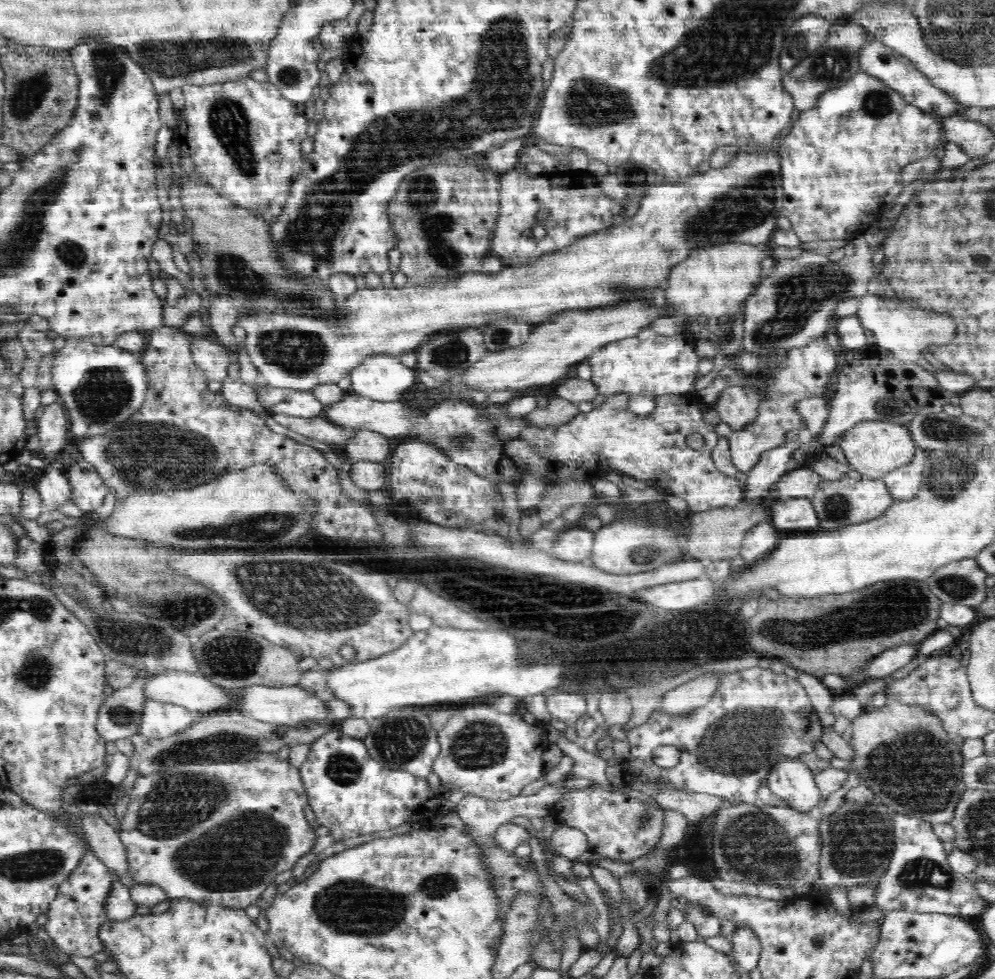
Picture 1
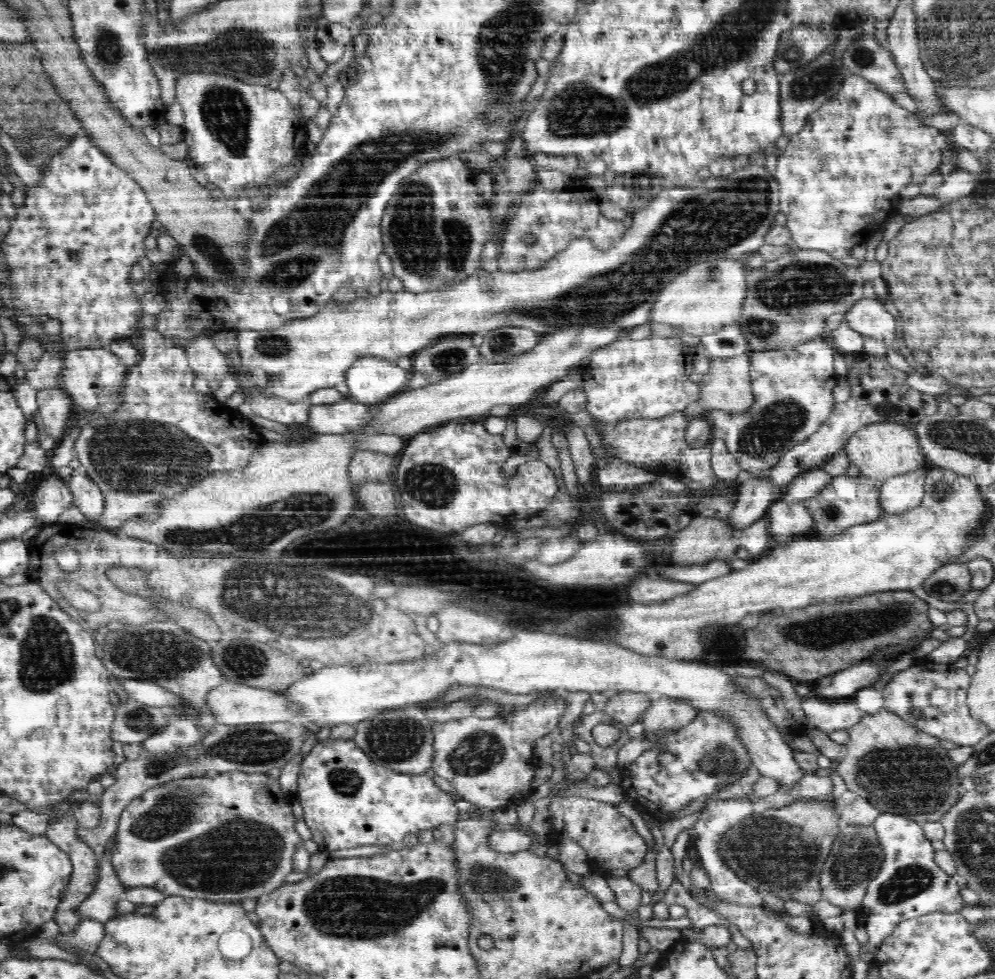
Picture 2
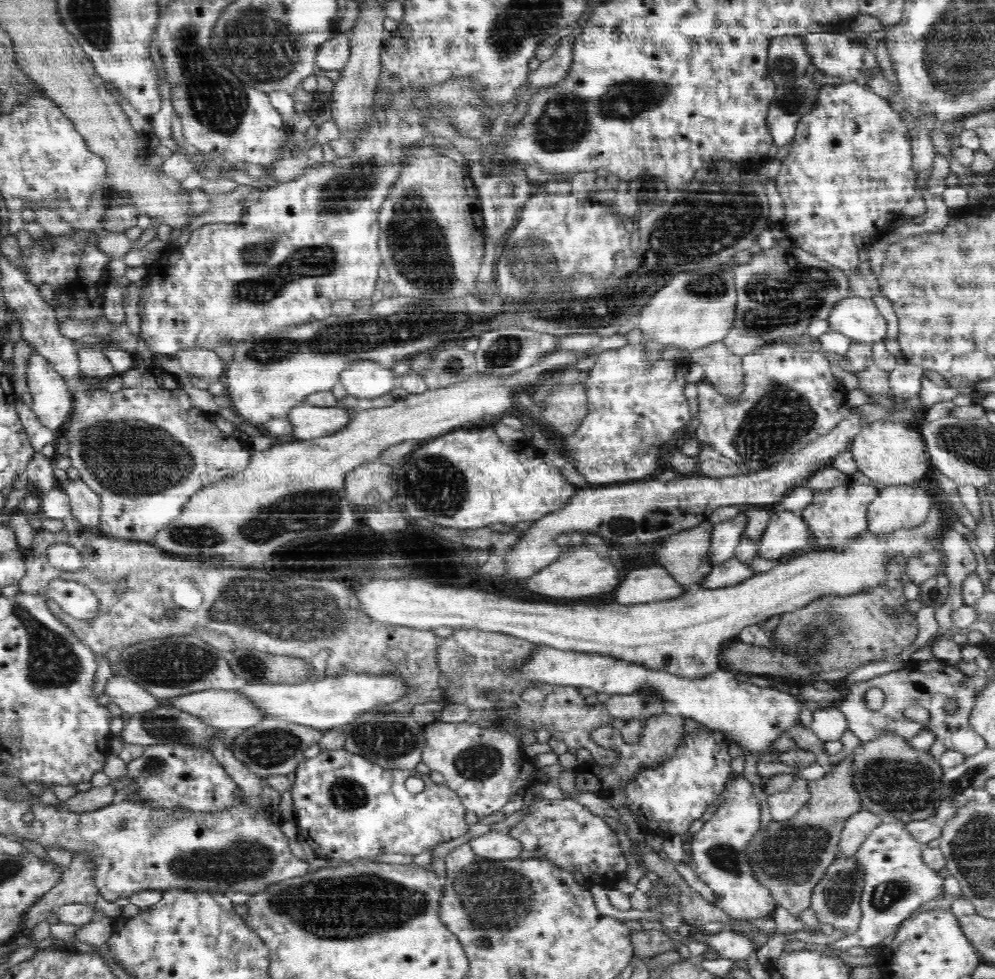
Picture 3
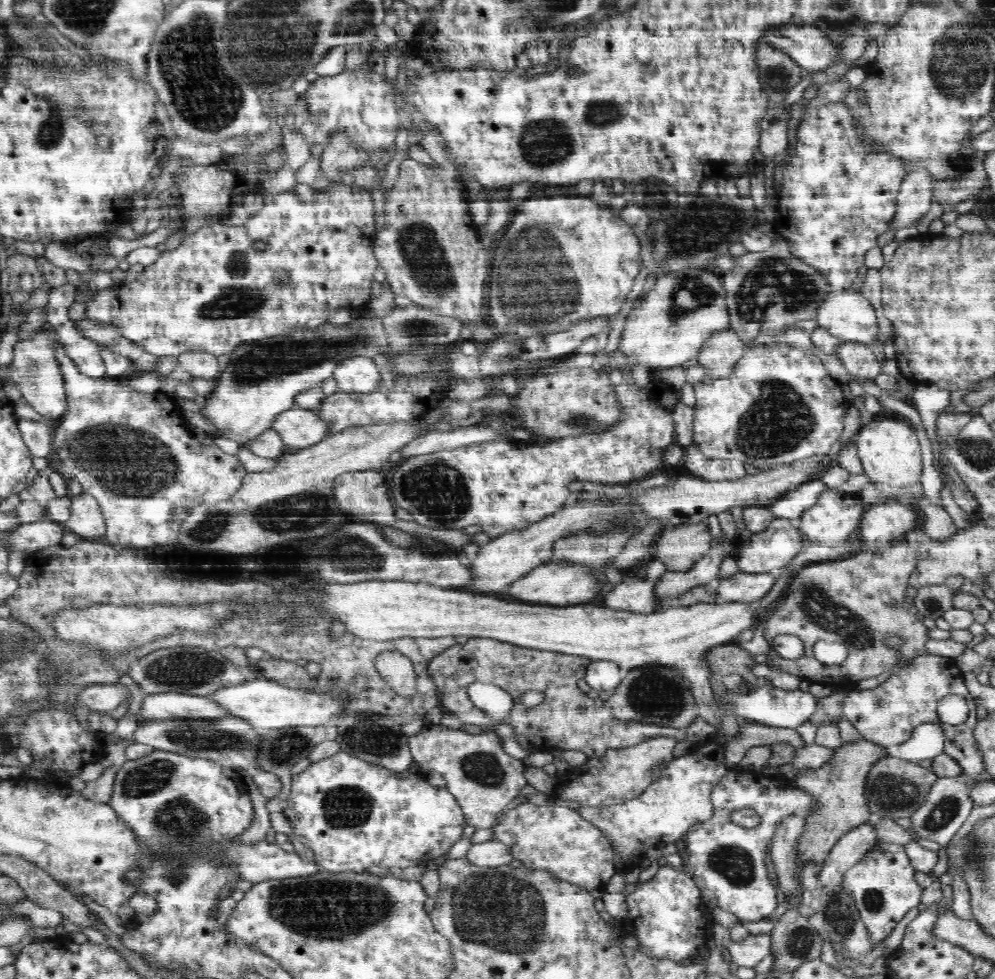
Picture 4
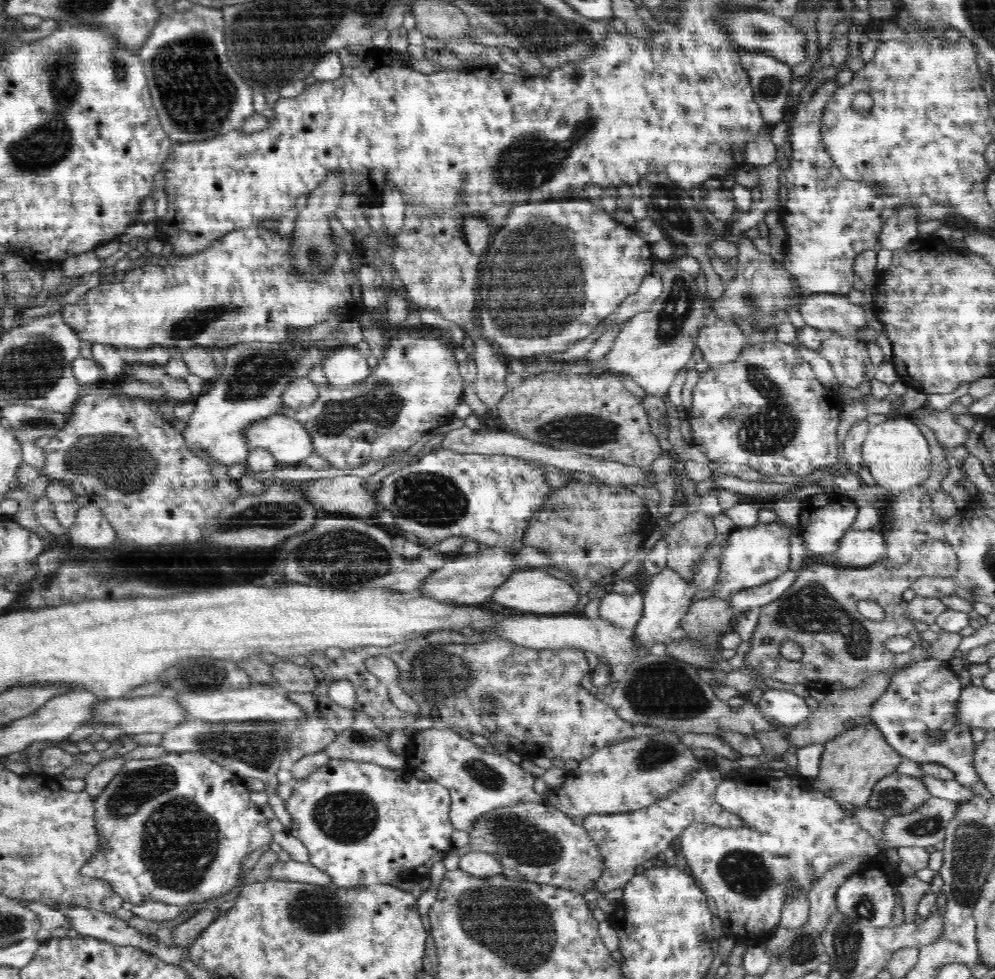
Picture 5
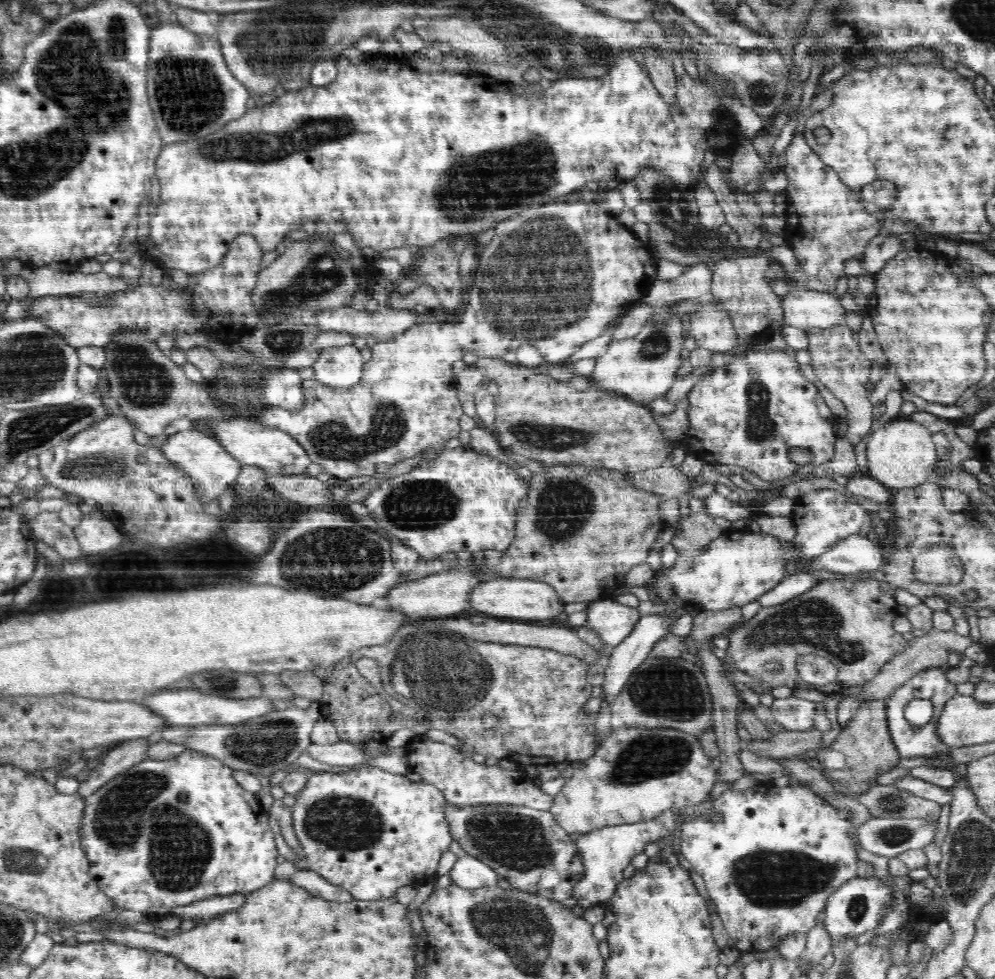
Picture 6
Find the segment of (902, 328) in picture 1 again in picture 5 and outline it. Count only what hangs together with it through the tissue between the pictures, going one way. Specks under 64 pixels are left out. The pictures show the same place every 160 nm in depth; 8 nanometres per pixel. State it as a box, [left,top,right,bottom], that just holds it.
[797,293,867,337]

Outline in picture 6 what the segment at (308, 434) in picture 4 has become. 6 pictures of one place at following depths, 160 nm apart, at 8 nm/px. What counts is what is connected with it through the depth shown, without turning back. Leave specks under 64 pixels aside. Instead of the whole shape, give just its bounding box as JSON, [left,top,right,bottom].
[205,417,311,475]

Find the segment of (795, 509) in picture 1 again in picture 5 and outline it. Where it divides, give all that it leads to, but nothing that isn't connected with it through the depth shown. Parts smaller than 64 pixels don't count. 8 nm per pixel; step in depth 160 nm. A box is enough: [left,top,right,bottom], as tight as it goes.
[714,522,790,601]

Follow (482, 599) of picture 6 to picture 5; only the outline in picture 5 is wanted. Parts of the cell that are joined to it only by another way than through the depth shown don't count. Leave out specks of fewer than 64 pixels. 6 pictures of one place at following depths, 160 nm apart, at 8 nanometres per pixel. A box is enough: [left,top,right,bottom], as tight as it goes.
[490,568,582,614]

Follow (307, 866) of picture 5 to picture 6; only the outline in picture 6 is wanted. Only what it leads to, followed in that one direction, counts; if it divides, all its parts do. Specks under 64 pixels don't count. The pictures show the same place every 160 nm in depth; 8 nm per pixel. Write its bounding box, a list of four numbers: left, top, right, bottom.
[290,871,355,902]

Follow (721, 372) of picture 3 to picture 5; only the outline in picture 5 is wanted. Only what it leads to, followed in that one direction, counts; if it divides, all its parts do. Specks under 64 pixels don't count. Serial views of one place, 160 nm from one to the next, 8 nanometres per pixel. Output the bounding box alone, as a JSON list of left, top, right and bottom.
[696,321,746,366]

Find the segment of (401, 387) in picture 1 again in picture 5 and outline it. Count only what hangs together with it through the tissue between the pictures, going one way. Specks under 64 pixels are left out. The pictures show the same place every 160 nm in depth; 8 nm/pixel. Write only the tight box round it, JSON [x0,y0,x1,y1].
[321,346,372,388]

